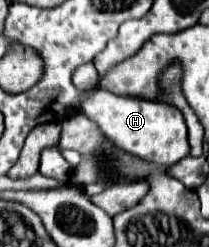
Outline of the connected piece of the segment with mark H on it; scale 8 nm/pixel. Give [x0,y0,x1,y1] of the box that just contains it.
[81,89,191,167]

